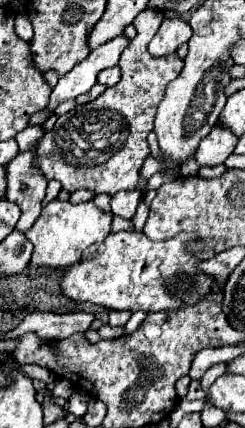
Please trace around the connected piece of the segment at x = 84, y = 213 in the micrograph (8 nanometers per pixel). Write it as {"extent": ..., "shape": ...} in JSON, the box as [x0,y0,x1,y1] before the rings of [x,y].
{"extent":[26,199,112,269],"shape":[[[54,199],[50,201],[44,209],[38,221],[26,231],[28,241],[34,245],[32,253],[32,267],[52,267],[52,269],[62,269],[68,267],[76,261],[80,261],[82,251],[90,247],[92,243],[100,243],[108,233],[112,225],[112,213],[104,213],[98,209],[92,201],[86,203],[70,203],[70,201],[60,201]]]}

